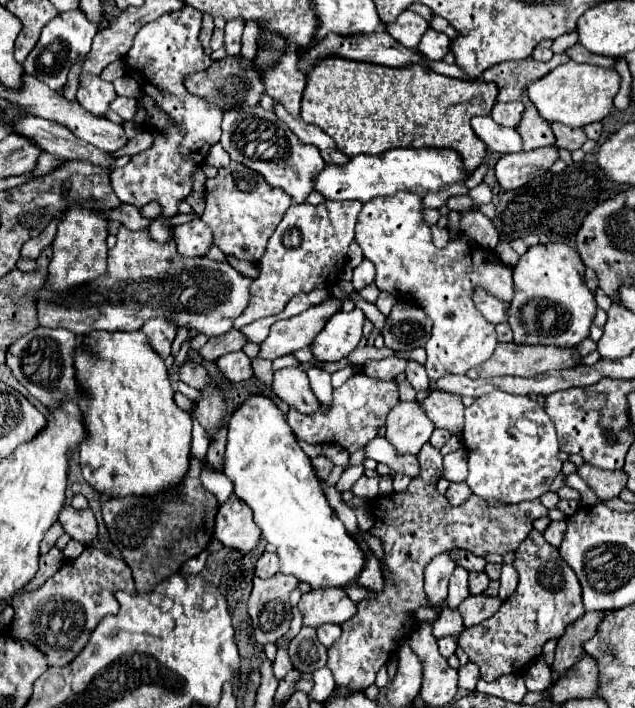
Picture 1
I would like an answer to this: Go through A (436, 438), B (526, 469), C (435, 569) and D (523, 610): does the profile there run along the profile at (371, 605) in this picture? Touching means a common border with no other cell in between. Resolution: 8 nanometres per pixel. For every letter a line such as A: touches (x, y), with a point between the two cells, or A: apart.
A: touches (432, 446)
B: touches (502, 504)
C: touches (423, 577)
D: touches (523, 539)

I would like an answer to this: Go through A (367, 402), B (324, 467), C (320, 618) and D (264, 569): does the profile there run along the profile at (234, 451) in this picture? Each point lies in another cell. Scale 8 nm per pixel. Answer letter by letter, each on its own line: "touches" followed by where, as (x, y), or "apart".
A: touches (290, 428)
B: touches (313, 470)
C: touches (328, 587)
D: touches (279, 560)

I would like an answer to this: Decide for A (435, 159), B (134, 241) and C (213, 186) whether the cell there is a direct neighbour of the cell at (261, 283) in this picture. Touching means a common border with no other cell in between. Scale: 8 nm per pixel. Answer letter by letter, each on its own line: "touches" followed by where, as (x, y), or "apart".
A: touches (345, 199)
B: touches (246, 304)
C: touches (273, 231)

